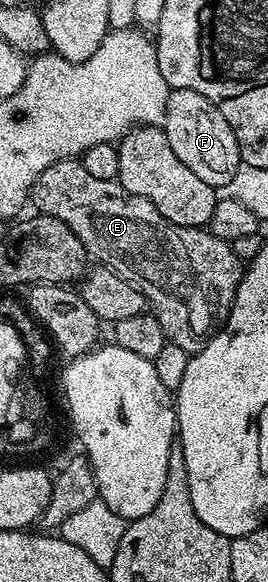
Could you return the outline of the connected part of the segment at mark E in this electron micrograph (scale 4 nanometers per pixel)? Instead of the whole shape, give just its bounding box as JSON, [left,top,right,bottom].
[29,158,244,355]

